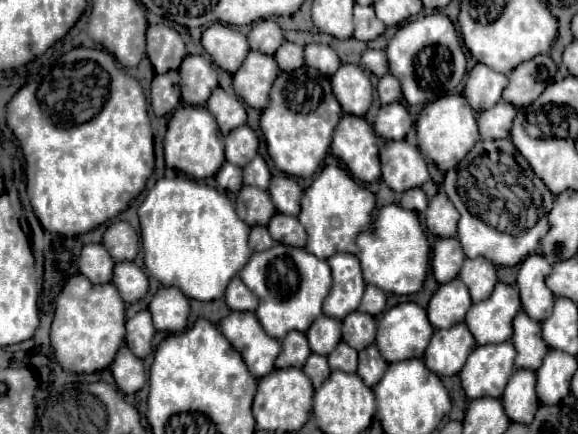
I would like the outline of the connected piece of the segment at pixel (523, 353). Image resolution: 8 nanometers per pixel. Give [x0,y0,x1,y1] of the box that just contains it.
[513,311,549,369]

